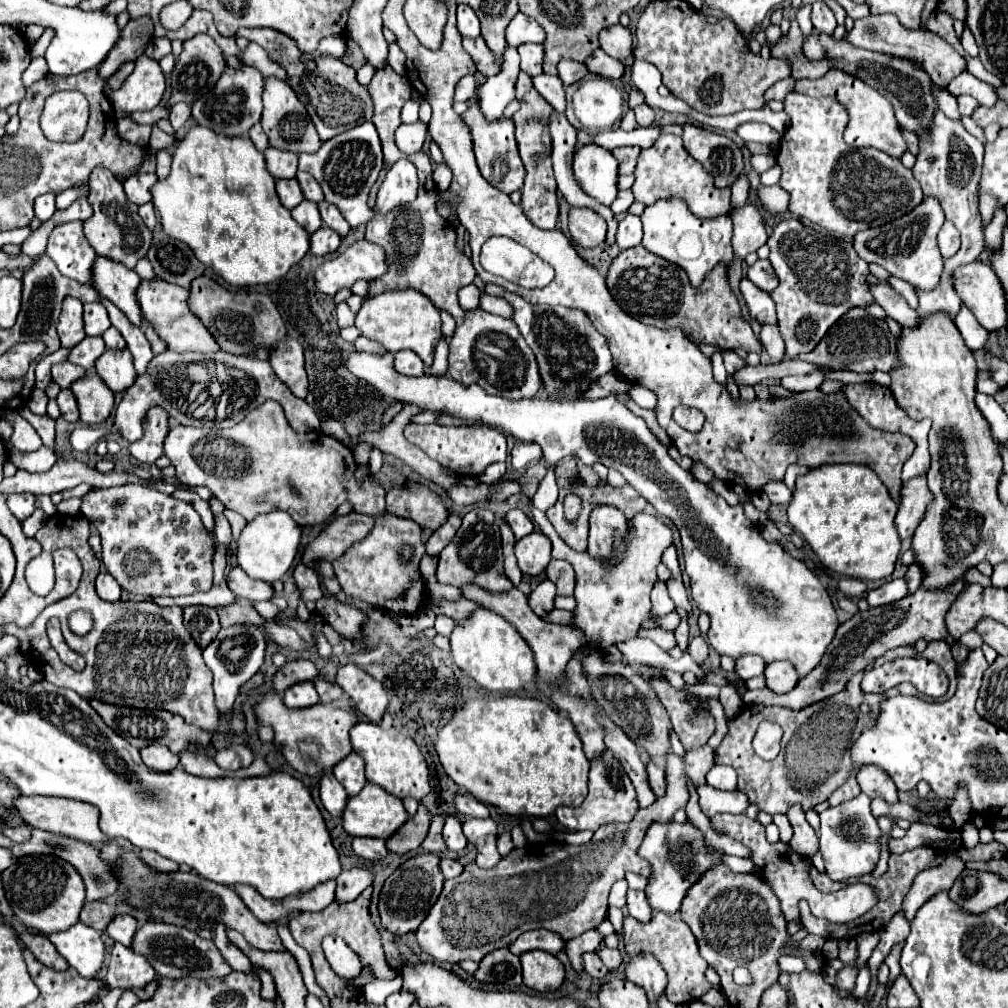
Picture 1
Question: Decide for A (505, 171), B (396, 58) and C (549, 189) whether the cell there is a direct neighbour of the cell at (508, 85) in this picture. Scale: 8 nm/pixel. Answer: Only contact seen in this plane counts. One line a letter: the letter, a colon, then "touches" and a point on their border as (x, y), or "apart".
A: touches (484, 114)
B: apart
C: touches (515, 84)

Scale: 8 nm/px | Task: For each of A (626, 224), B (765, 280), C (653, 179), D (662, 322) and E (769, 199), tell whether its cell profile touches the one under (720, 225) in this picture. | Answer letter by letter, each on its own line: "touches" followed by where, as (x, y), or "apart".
A: touches (642, 229)
B: apart
C: touches (688, 208)
D: touches (681, 267)
E: apart

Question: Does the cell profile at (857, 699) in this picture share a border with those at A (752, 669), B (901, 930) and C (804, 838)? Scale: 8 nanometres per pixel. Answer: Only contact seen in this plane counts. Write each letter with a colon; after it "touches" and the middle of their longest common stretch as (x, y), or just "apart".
A: apart
B: apart
C: touches (796, 805)

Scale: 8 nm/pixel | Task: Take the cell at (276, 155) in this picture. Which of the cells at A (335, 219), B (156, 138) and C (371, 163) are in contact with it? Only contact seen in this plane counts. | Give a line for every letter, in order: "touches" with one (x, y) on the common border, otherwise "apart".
A: apart
B: apart
C: touches (298, 161)

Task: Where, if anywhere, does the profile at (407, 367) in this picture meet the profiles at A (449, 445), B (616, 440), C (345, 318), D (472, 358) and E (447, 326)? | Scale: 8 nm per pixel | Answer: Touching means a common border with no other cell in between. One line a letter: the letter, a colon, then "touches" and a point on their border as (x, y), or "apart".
A: apart
B: touches (401, 373)
C: apart
D: apart
E: apart

